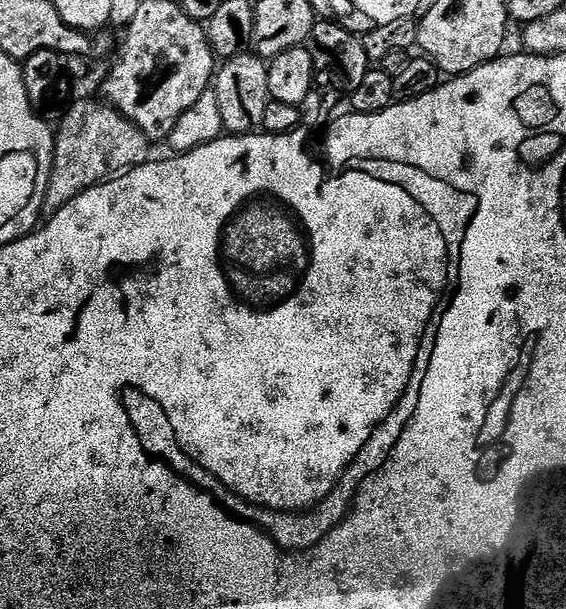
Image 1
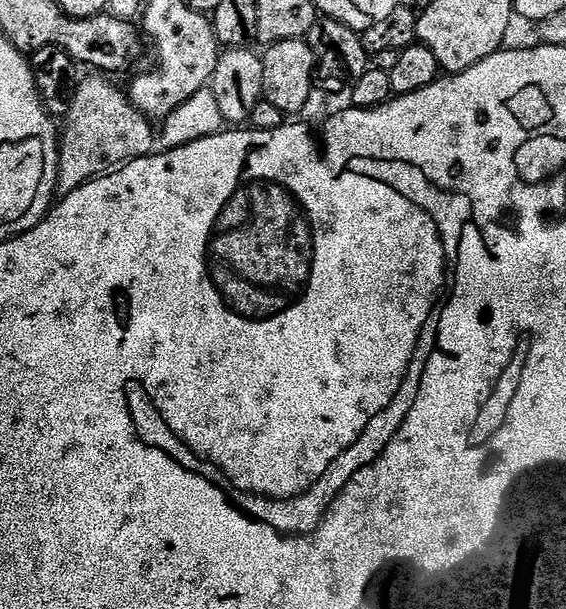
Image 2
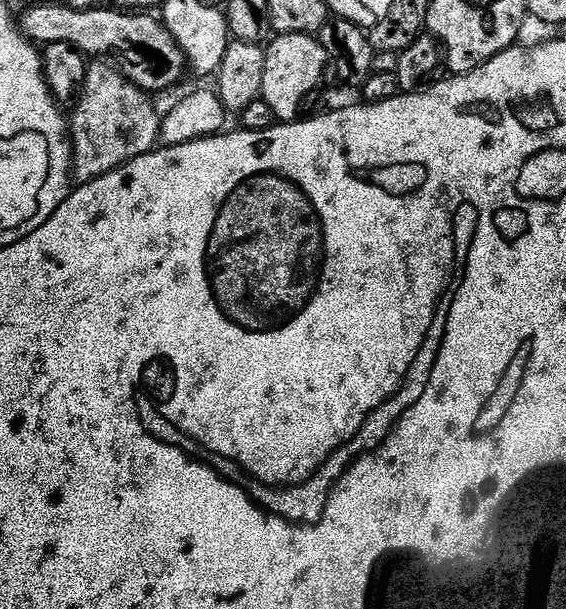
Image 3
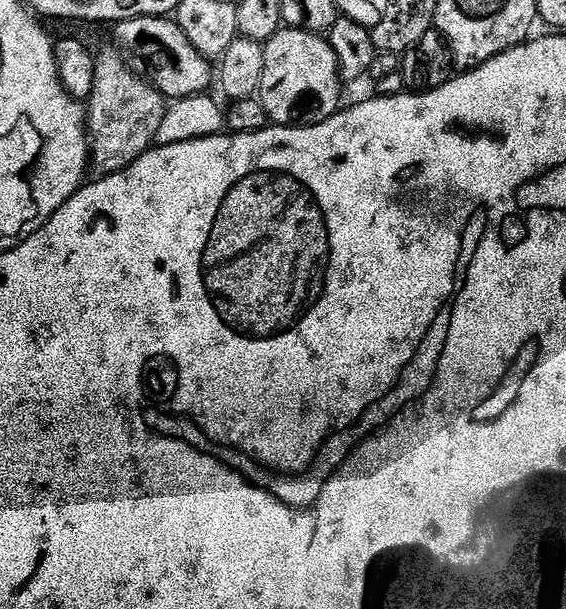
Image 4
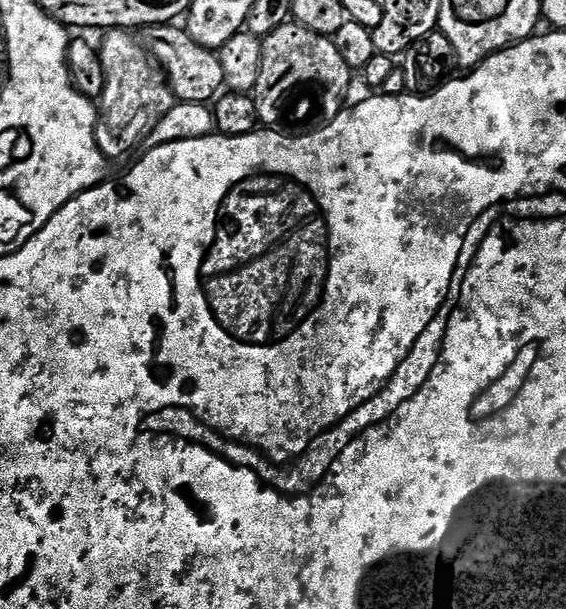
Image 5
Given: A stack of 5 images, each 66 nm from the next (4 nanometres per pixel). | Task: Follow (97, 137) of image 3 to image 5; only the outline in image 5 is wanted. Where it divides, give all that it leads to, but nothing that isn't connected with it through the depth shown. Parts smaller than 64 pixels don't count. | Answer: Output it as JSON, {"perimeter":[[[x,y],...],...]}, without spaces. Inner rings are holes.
{"perimeter":[[[109,28],[103,33],[104,41],[99,41],[98,51],[104,71],[104,93],[98,101],[98,116],[102,128],[108,131],[112,141],[106,144],[107,151],[120,152],[123,148],[139,145],[158,126],[166,114],[178,103],[164,75],[163,67],[151,52],[136,40],[127,28]]]}

